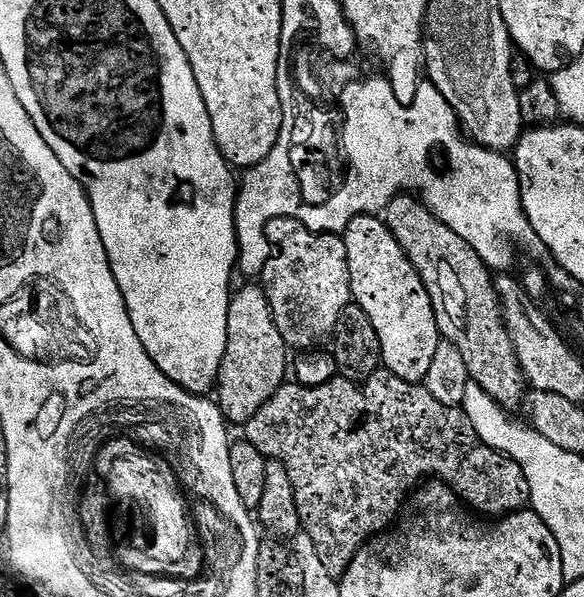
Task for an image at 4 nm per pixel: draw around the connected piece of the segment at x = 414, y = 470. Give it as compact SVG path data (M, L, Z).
M384 369L376 371L362 384L352 383L350 379L340 377L327 381L318 387L304 387L299 382L286 381L273 394L271 401L267 401L267 405L263 405L263 409L259 409L259 413L255 413L255 417L251 417L251 421L244 424L243 431L245 431L244 442L255 445L255 449L259 449L259 453L263 453L266 460L277 459L286 466L287 476L290 477L291 484L294 485L295 504L298 506L303 533L307 537L311 537L311 541L315 541L315 553L319 553L319 558L323 560L323 566L326 567L327 573L338 577L344 575L345 570L351 565L351 561L359 553L359 549L364 543L394 526L395 520L402 514L411 493L426 481L445 483L466 508L472 509L481 517L514 515L517 511L524 511L530 506L531 485L527 485L527 477L521 466L511 456L491 449L491 445L484 443L479 437L479 433L475 433L471 421L467 421L465 411L462 411L460 407L443 405L443 401L435 401L435 397L431 397L431 393L424 385L408 383L403 381L403 377L395 377Z

